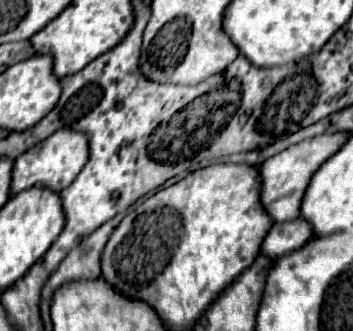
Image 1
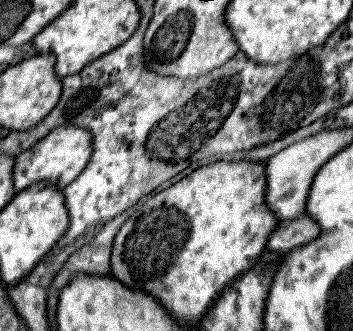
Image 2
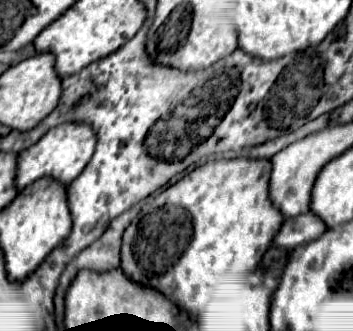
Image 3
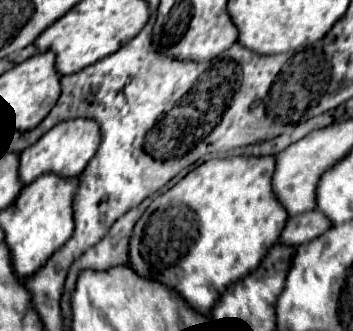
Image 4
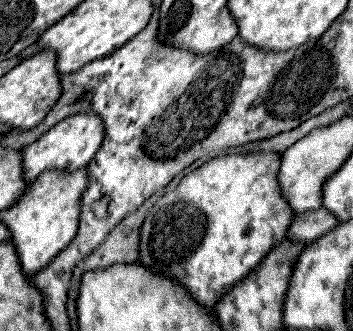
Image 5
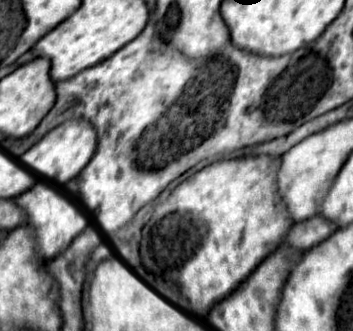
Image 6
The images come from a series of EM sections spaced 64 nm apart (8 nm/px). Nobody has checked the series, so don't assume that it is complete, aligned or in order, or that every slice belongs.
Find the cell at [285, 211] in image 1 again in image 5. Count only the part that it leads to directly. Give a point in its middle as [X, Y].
[306, 166]

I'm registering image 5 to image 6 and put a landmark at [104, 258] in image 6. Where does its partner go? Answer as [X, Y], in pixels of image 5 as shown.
[95, 269]

